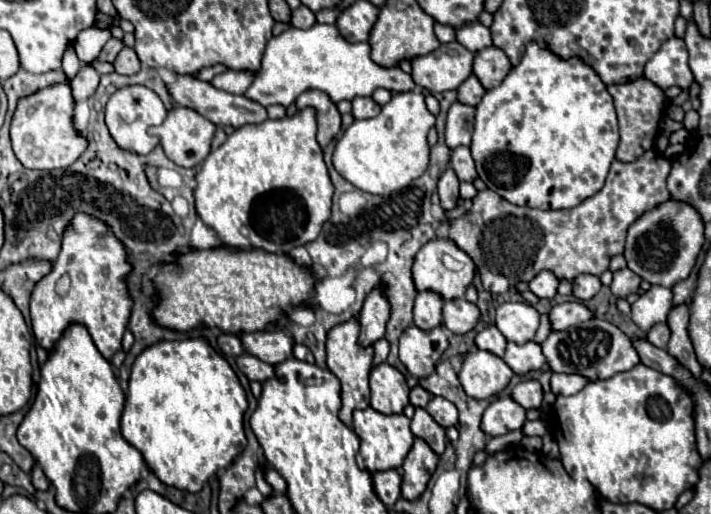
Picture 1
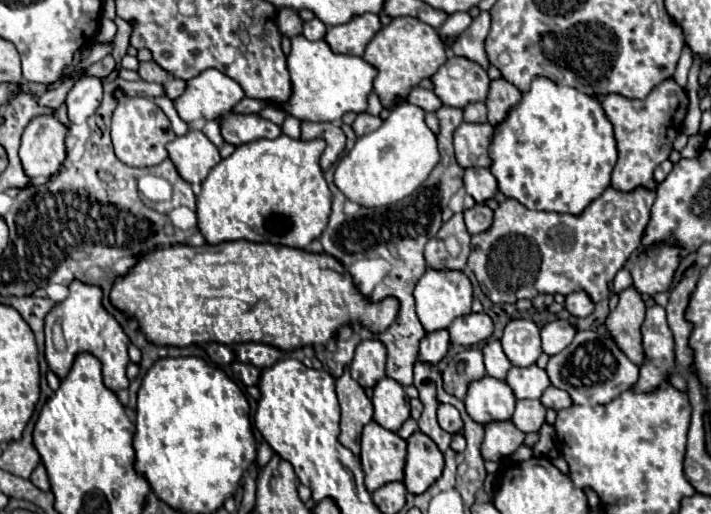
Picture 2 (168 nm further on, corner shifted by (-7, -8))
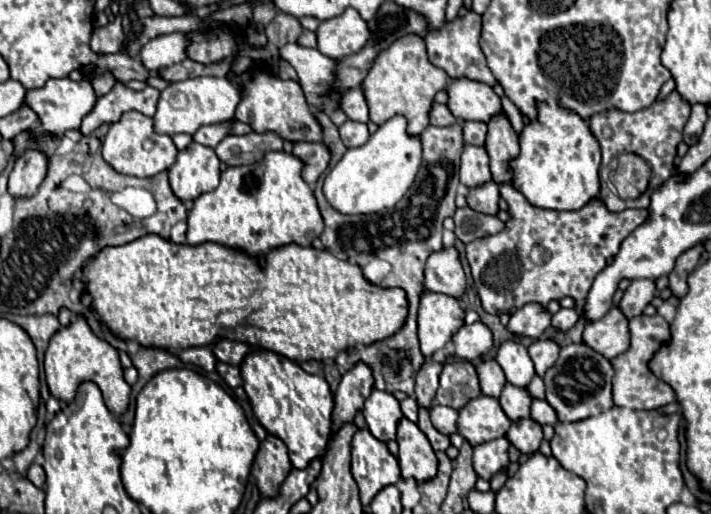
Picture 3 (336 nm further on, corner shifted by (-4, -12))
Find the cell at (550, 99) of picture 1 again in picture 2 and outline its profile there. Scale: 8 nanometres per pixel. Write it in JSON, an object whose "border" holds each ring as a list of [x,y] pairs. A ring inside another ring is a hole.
{"border":[[[539,76],[531,82],[531,88],[523,92],[519,104],[507,112],[505,120],[493,126],[489,158],[489,170],[507,198],[521,202],[529,210],[567,212],[577,216],[611,184],[611,172],[617,162],[617,140],[613,124],[597,96],[583,94],[573,86],[559,86],[553,80]]]}

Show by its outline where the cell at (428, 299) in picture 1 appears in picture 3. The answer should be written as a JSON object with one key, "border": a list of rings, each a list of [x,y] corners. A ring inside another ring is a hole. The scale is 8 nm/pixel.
{"border":[[[424,362],[424,366],[420,368],[420,372],[416,376],[416,400],[422,408],[432,408],[432,400],[434,400],[436,388],[438,388],[440,370],[442,370],[440,364]]]}

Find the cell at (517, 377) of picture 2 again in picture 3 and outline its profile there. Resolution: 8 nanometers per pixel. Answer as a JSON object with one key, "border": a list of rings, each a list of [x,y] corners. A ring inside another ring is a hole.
{"border":[[[506,384],[500,398],[498,398],[504,414],[512,420],[518,422],[522,418],[530,416],[530,404],[532,404],[532,396],[526,388],[514,388],[512,384]]]}

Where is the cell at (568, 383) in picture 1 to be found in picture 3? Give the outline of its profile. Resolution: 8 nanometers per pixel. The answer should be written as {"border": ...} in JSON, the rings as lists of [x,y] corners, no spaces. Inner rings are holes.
{"border":[[[534,400],[534,402],[532,402],[530,418],[532,418],[534,422],[538,422],[540,426],[546,426],[546,424],[554,426],[554,424],[558,422],[556,416],[554,416],[554,410],[550,408],[550,404],[546,404],[546,400]]]}

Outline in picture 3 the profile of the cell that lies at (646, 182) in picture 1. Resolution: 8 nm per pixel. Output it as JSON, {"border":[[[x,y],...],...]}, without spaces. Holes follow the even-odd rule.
{"border":[[[500,188],[500,196],[510,204],[510,216],[512,220],[506,222],[506,230],[494,236],[486,236],[480,240],[474,240],[466,244],[466,258],[472,270],[474,284],[478,288],[478,296],[482,302],[482,308],[488,312],[488,308],[496,308],[498,312],[516,312],[524,304],[536,302],[540,306],[548,306],[550,300],[562,300],[564,296],[572,296],[578,302],[578,308],[584,304],[588,290],[592,288],[594,278],[606,268],[608,260],[618,254],[618,246],[624,242],[624,238],[638,228],[648,218],[648,210],[624,210],[624,212],[610,212],[606,210],[604,202],[594,198],[590,204],[586,204],[580,210],[574,212],[558,212],[558,210],[546,210],[532,206],[522,192],[516,188]],[[542,244],[550,252],[550,260],[536,266],[530,260],[532,246]]]}

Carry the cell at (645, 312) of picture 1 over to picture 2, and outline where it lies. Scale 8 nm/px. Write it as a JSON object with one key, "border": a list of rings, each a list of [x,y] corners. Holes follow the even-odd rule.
{"border":[[[655,304],[647,308],[641,334],[643,334],[643,348],[647,360],[641,366],[641,376],[633,388],[645,392],[649,388],[657,388],[665,384],[669,372],[675,368],[673,334],[669,330],[663,306]]]}

